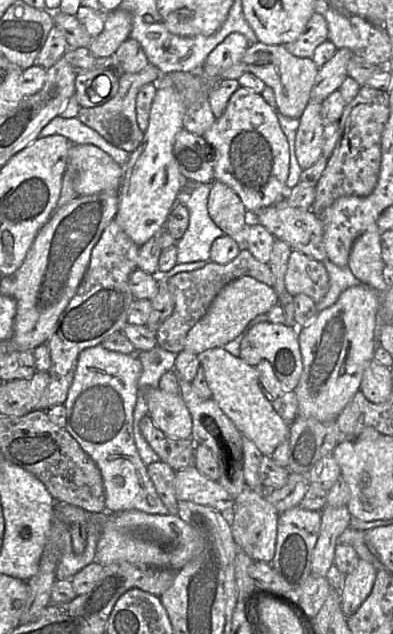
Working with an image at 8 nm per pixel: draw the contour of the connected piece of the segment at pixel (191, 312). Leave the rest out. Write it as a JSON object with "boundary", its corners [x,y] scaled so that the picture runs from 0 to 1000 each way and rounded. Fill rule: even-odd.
{"boundary":[[[613,393],[603,405],[573,418],[529,412],[509,424],[438,435],[427,442],[427,451],[443,470],[443,487],[397,525],[402,546],[448,558],[468,552],[476,525],[524,495],[560,457],[583,445],[621,435],[695,454],[697,432],[684,416],[656,412],[628,393]]]}

